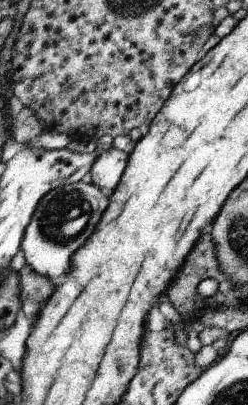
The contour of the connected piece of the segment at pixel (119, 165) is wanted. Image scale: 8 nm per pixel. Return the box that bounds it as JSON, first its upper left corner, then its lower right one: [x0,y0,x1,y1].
[87,147,129,195]

